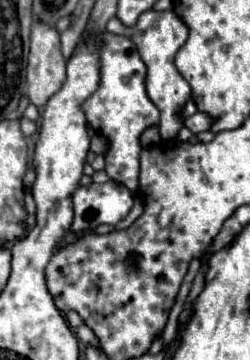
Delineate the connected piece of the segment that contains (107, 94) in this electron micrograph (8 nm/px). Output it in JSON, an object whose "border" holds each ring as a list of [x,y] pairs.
{"border":[[[103,34],[99,48],[99,88],[81,104],[89,126],[109,140],[105,154],[105,172],[111,180],[125,184],[133,194],[139,190],[139,136],[145,128],[159,126],[159,110],[145,92],[145,64],[127,36]]]}

